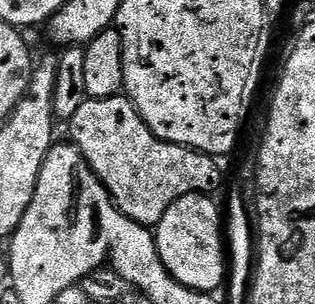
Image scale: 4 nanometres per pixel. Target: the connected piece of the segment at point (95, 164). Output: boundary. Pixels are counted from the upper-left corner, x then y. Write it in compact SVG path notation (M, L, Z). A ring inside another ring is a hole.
M123 94L105 99L85 98L84 103L78 105L78 113L74 113L70 127L72 127L71 142L81 151L90 169L108 190L109 197L118 210L149 229L155 228L156 223L162 221L162 213L166 213L166 209L170 209L170 205L174 205L178 197L215 192L215 187L224 179L219 165L216 164L219 162L213 156L203 155L201 151L191 151L188 147L159 139L145 125L143 117L136 112L131 99Z

